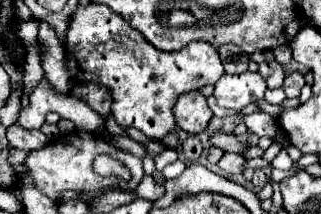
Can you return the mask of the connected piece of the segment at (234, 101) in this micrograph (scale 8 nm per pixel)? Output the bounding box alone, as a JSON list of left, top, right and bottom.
[214,71,266,111]

